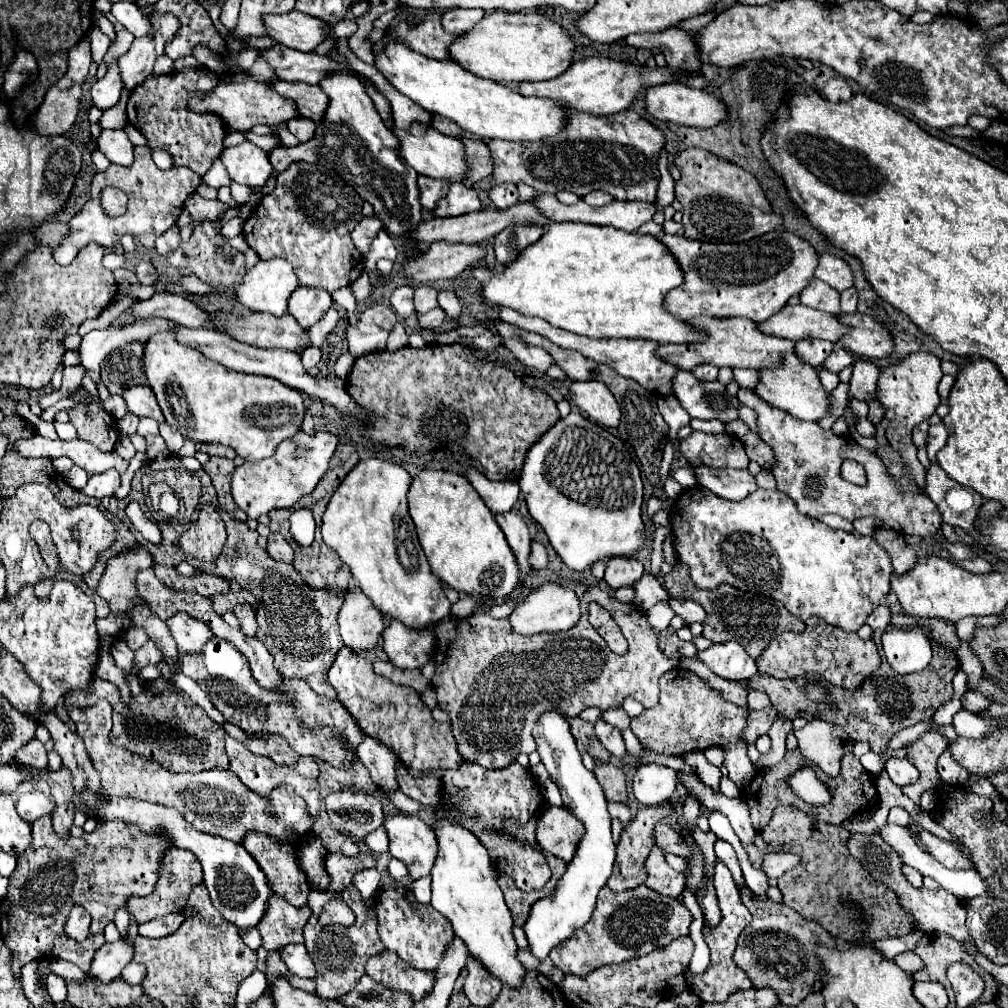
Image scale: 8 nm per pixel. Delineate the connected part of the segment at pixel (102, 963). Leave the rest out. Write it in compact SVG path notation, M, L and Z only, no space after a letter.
M129 936L113 942L113 944L103 944L93 958L91 964L91 974L97 976L101 982L109 982L117 976L121 976L121 970L133 960L135 956L135 946L129 940Z

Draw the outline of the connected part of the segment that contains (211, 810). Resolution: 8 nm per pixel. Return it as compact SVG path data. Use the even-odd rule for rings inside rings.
M99 700L95 706L87 708L69 708L69 716L77 724L77 736L81 736L91 764L101 776L101 794L131 796L173 806L195 830L221 836L237 844L241 844L249 832L263 832L289 844L297 844L301 836L311 832L313 816L309 814L305 800L285 784L275 786L269 796L259 796L257 792L249 790L231 770L213 768L199 774L175 774L143 756L109 746L107 736L111 732L111 712L113 708L107 700ZM287 828L293 828L293 836L287 834Z

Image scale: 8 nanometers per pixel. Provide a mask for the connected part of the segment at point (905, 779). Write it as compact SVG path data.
M889 758L889 778L895 786L903 788L907 784L917 782L919 772L907 758Z

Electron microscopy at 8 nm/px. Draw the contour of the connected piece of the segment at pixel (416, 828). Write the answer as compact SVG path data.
M387 814L383 828L389 838L389 852L393 858L407 862L411 878L421 878L429 874L433 866L433 856L437 856L437 840L433 828L423 820L405 814Z

